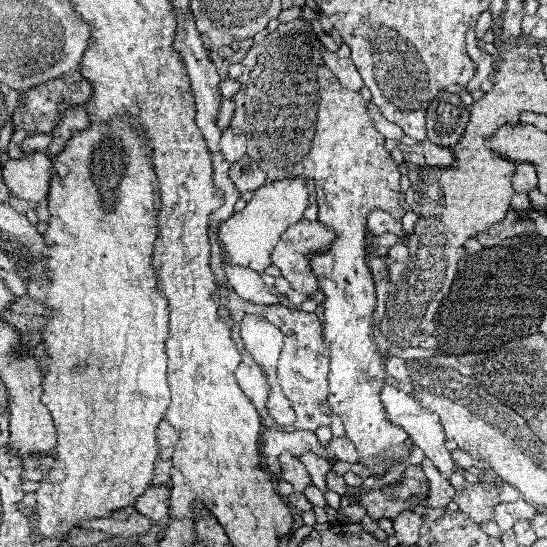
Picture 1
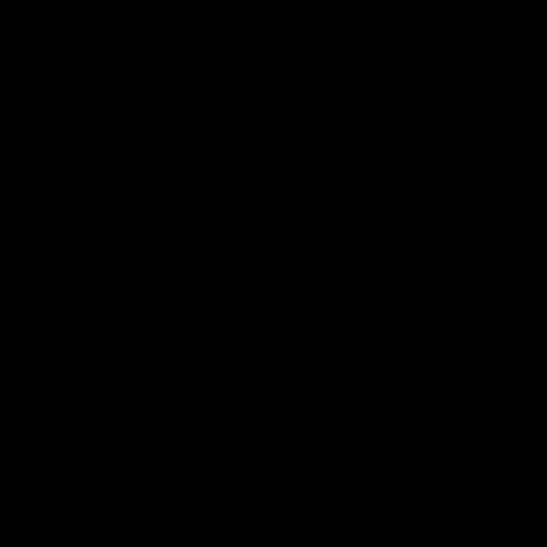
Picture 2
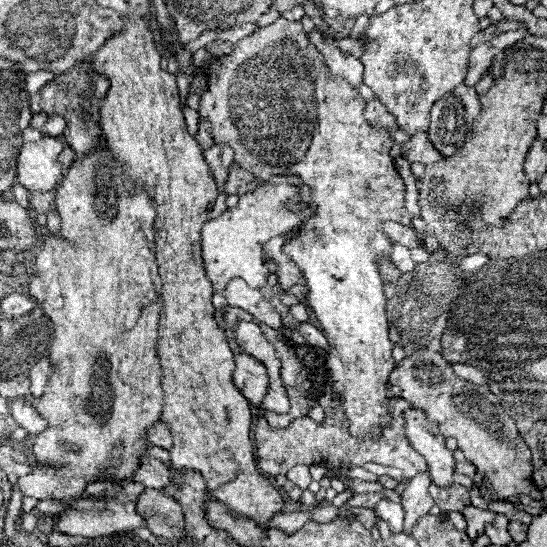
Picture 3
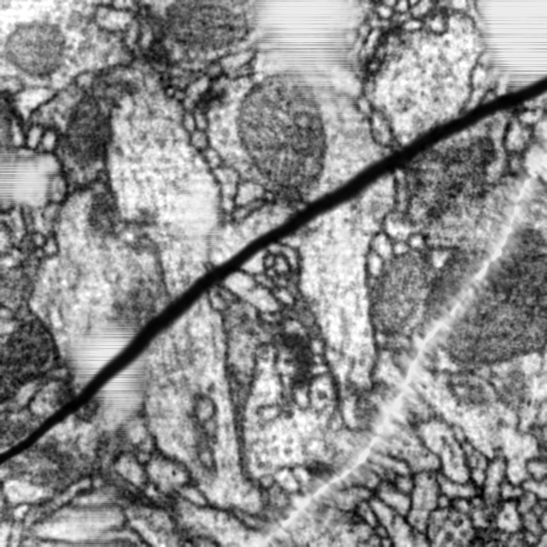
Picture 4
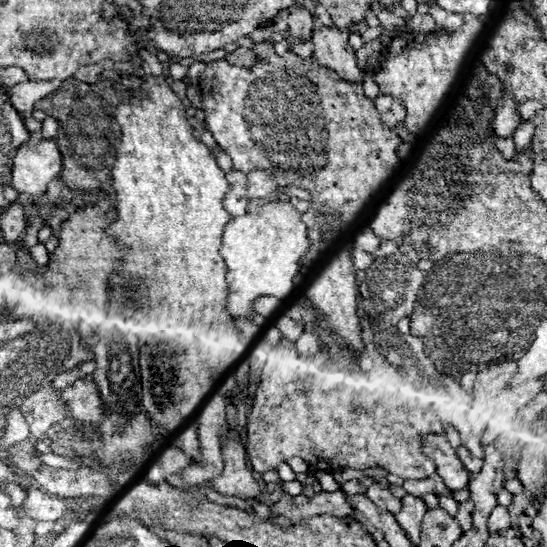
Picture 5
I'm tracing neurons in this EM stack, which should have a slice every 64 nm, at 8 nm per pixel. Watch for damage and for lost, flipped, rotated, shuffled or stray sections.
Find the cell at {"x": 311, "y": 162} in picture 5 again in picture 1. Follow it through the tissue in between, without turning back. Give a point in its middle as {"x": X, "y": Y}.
{"x": 299, "y": 121}

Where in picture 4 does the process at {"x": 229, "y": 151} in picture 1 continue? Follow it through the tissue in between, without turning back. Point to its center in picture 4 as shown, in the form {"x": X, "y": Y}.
{"x": 227, "y": 179}

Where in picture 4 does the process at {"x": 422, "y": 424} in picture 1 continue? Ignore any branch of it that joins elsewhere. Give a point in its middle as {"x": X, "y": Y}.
{"x": 439, "y": 438}

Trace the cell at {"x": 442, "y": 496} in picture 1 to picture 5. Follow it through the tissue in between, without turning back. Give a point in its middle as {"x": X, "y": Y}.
{"x": 410, "y": 518}

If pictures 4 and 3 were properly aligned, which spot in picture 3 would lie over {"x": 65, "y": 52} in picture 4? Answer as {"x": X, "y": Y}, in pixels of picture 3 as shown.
{"x": 70, "y": 31}

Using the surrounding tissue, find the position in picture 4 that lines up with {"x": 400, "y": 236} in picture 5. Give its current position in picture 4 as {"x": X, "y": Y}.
{"x": 411, "y": 243}

